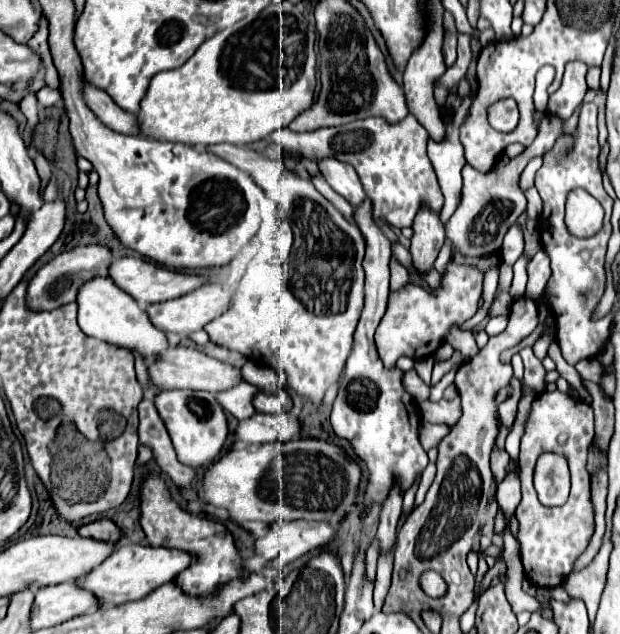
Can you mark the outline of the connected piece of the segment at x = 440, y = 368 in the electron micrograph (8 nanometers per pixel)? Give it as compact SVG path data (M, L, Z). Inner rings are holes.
M454 353L452 359L448 359L448 361L444 361L444 363L436 363L436 365L434 365L434 371L432 371L432 385L436 385L436 383L444 377L444 373L448 373L458 361L460 361L460 353Z

